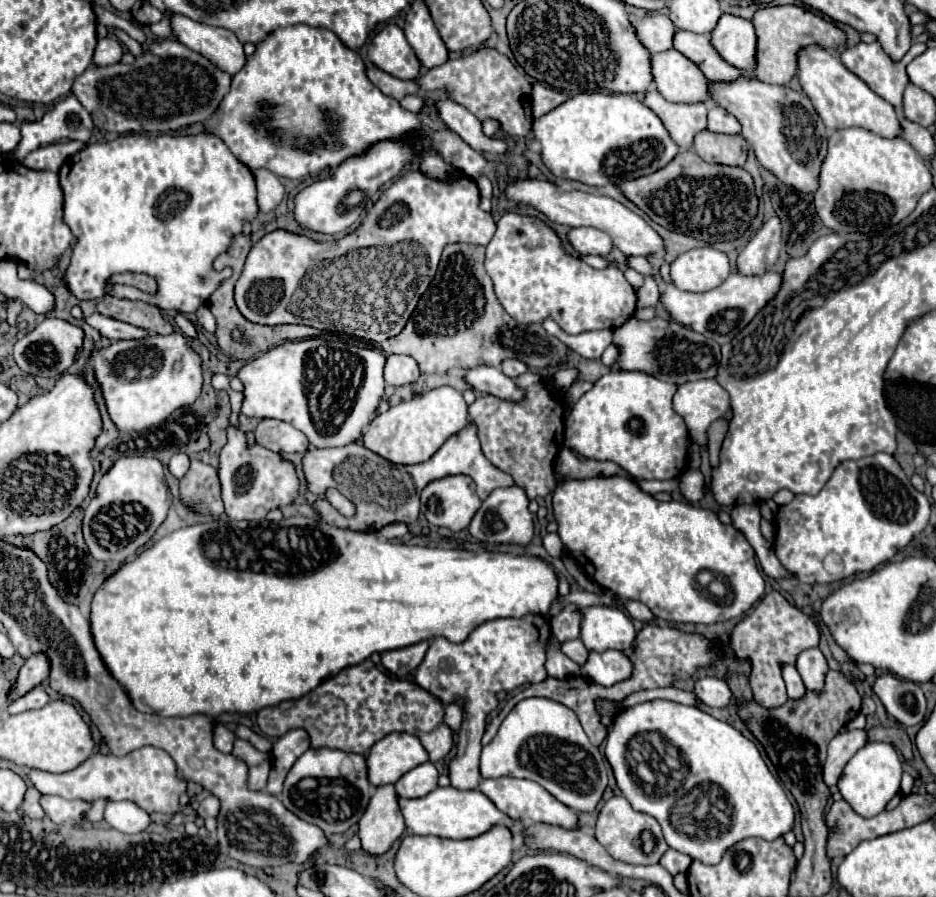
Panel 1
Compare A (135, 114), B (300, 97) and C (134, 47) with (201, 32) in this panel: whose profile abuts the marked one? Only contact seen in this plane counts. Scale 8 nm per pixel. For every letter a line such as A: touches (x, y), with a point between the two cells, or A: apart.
A: touches (202, 55)
B: touches (241, 67)
C: apart

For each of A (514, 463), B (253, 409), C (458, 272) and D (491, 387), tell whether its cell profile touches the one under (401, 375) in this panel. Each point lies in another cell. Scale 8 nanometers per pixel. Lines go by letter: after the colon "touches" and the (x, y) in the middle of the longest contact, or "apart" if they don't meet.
A: apart
B: touches (383, 373)
C: touches (408, 355)
D: apart

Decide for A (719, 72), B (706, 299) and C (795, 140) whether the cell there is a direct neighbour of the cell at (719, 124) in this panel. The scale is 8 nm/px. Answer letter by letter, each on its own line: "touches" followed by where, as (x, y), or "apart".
A: apart
B: apart
C: touches (731, 114)

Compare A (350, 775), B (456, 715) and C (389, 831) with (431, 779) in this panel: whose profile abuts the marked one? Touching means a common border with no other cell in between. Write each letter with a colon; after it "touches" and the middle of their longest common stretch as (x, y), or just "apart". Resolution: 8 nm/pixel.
A: apart
B: apart
C: touches (396, 792)

